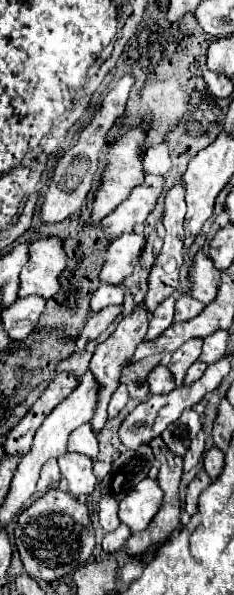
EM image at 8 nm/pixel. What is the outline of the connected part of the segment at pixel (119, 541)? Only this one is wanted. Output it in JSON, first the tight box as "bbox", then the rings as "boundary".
{"bbox":[103,524,131,554],"boundary":[[[121,524],[117,530],[105,534],[105,538],[103,538],[103,550],[109,552],[109,554],[121,550],[125,546],[125,542],[127,542],[129,536],[131,536],[131,530],[125,524]]]}

